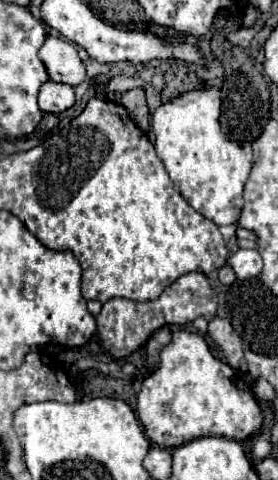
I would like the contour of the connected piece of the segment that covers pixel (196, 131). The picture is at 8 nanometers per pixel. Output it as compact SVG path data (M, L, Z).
M205 86L161 104L153 114L151 130L155 134L157 156L179 188L179 194L217 226L229 226L239 220L243 186L253 170L255 154L251 142L233 142L225 136L219 116L221 90Z

